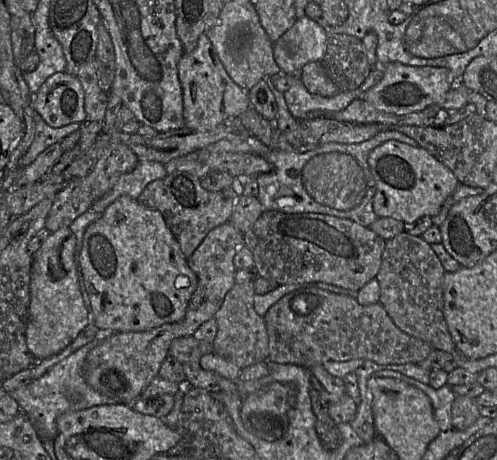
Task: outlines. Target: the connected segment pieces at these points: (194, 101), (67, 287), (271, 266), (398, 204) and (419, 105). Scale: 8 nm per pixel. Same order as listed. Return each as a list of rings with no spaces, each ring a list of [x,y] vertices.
[[[206,34],[199,36],[191,52],[183,53],[177,68],[183,95],[185,128],[209,131],[227,119],[239,117],[250,107],[247,91],[228,76]]]
[[[69,226],[50,233],[42,246],[32,254],[30,303],[26,341],[35,360],[60,353],[88,325],[88,314],[78,283],[76,238]]]
[[[275,210],[262,212],[251,229],[243,234],[243,244],[253,255],[253,268],[259,277],[274,280],[278,285],[325,282],[352,291],[358,291],[377,276],[385,242],[369,227],[347,218],[321,213],[289,214]]]
[[[397,140],[385,141],[374,148],[368,156],[368,164],[376,188],[372,201],[374,213],[378,217],[393,217],[404,223],[437,215],[459,183],[452,171],[426,149]]]
[[[392,62],[386,66],[381,80],[367,90],[361,99],[383,112],[395,114],[419,112],[443,100],[444,96],[455,84],[447,68],[410,66],[400,62]]]

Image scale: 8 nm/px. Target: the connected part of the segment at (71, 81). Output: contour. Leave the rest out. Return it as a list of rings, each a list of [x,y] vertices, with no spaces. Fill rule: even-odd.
[[[66,72],[50,76],[34,95],[32,106],[53,128],[82,124],[86,119],[81,82]]]

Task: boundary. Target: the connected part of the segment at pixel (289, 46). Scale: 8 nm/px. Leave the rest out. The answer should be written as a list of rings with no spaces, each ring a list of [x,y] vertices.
[[[307,16],[295,23],[273,45],[274,59],[284,74],[299,77],[300,70],[309,62],[321,61],[325,50],[327,33]]]

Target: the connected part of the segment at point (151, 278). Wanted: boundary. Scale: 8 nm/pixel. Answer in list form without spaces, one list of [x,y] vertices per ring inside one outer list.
[[[127,195],[117,198],[105,209],[97,221],[87,227],[78,255],[78,266],[90,298],[93,310],[93,323],[100,331],[104,332],[144,332],[164,324],[179,322],[184,318],[188,304],[197,286],[197,277],[188,266],[187,259],[183,256],[180,245],[167,226],[162,214],[156,209],[143,206],[138,200]]]

